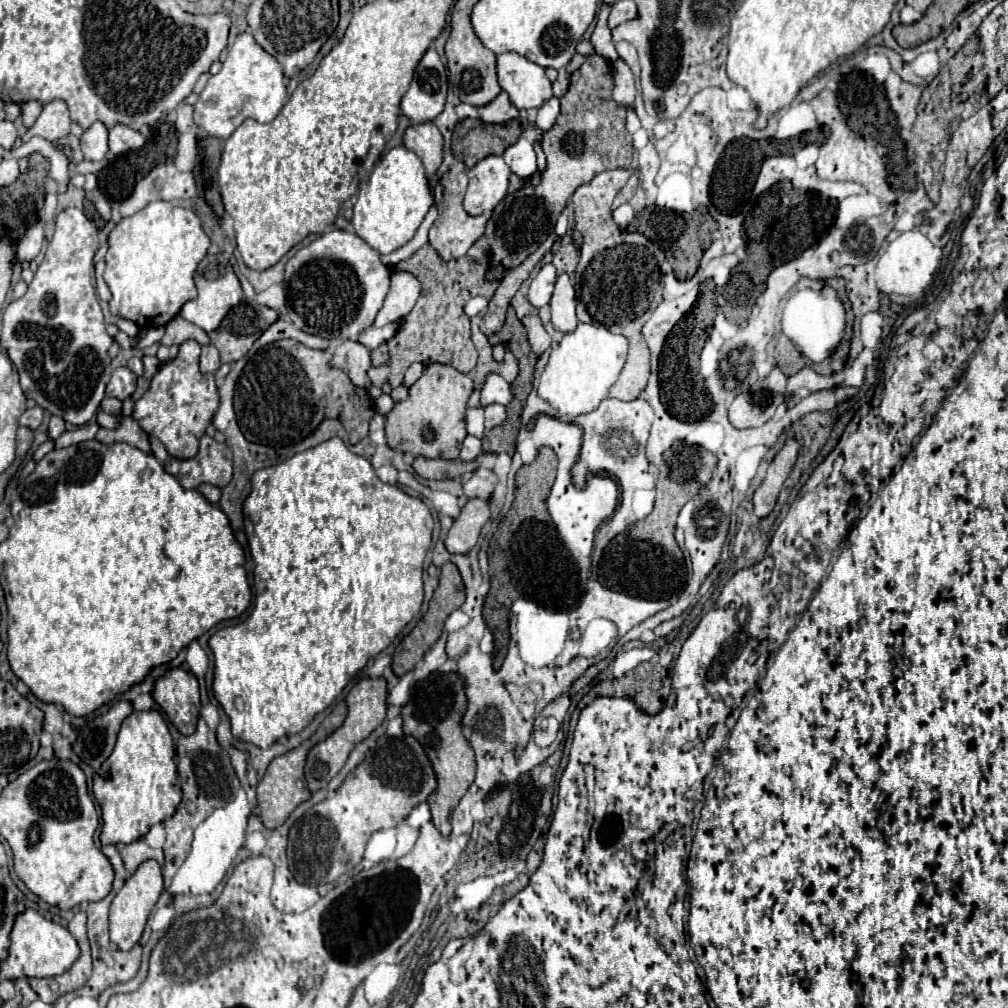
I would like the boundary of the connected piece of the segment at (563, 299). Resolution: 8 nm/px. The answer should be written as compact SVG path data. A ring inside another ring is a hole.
M566 273L558 275L556 281L556 289L554 295L550 299L550 307L552 307L552 325L554 329L566 333L566 331L574 331L574 327L578 325L578 317L576 317L576 292L570 277Z

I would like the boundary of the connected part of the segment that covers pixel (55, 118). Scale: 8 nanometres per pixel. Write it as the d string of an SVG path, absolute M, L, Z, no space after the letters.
M54 99L54 101L46 103L40 117L36 119L36 123L28 129L28 137L38 135L48 141L62 139L68 133L70 133L70 115L68 115L68 107L62 99Z

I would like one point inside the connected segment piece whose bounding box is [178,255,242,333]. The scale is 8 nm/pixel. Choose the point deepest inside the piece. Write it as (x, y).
(219, 290)

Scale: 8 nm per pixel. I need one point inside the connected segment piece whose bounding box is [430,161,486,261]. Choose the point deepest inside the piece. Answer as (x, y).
(454, 231)

